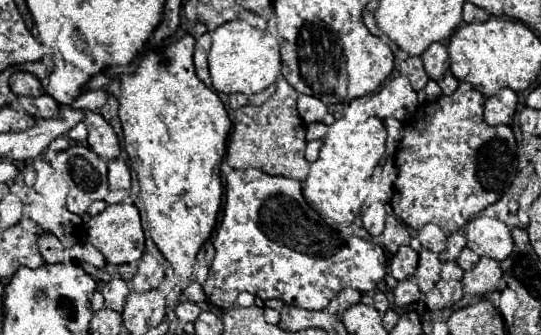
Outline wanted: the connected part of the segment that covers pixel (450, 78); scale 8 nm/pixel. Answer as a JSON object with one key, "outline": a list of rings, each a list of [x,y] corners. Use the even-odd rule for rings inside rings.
{"outline":[[[445,73],[445,75],[443,75],[443,79],[439,79],[439,85],[441,85],[441,91],[443,91],[445,95],[451,95],[451,93],[455,91],[457,83],[459,83],[459,79],[457,79],[455,75],[451,75],[451,73]]]}

